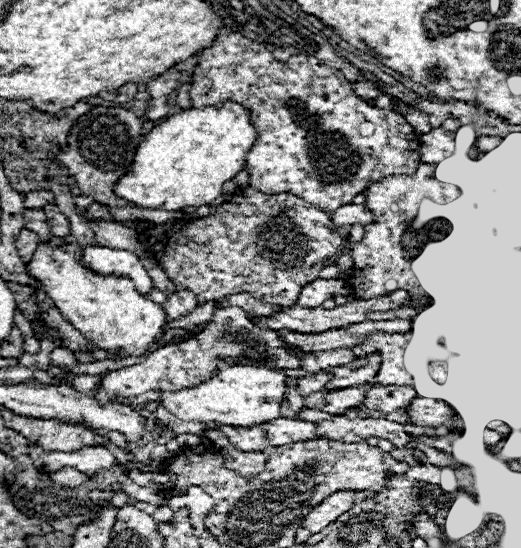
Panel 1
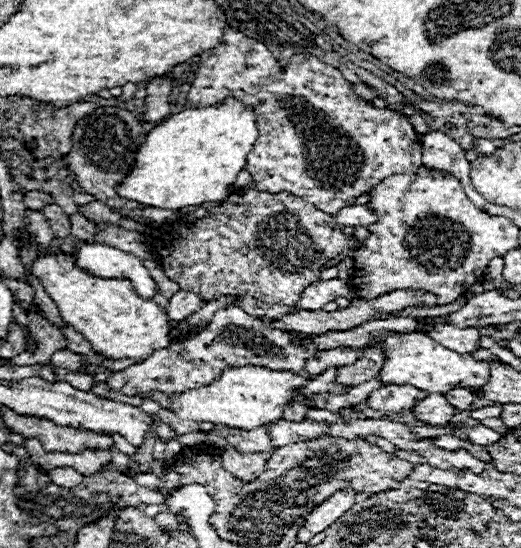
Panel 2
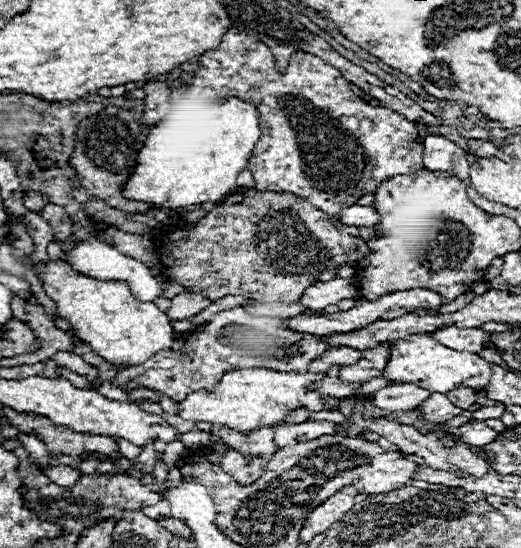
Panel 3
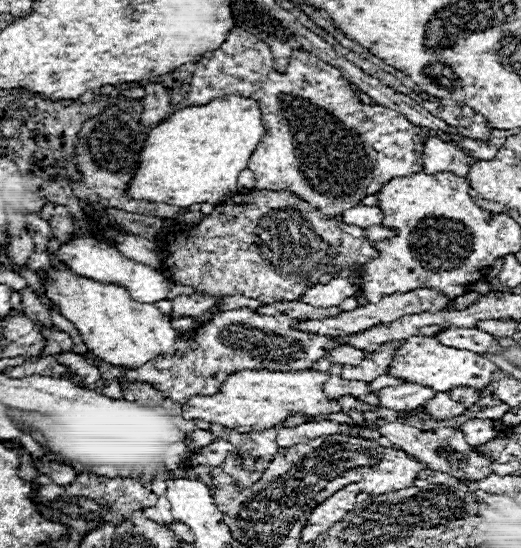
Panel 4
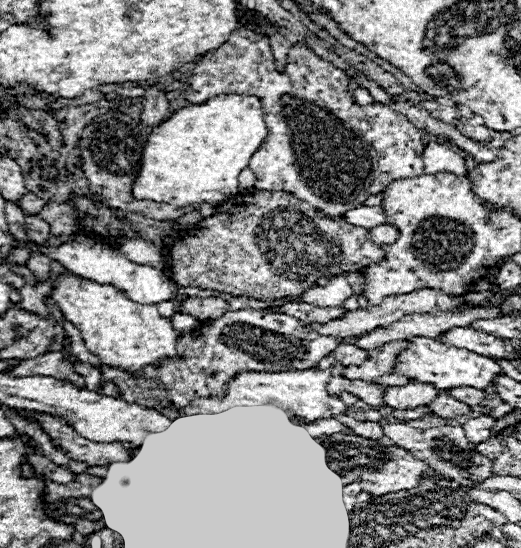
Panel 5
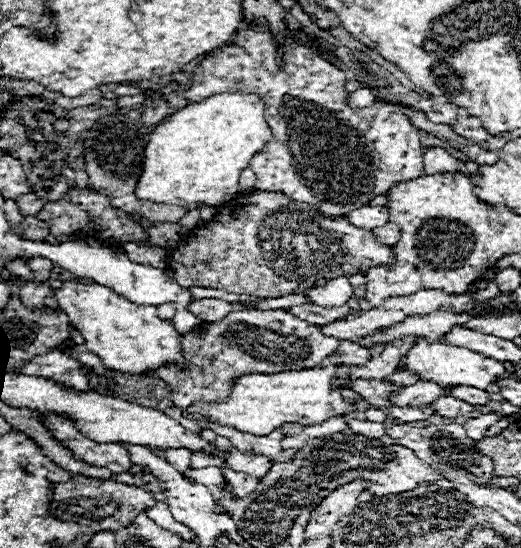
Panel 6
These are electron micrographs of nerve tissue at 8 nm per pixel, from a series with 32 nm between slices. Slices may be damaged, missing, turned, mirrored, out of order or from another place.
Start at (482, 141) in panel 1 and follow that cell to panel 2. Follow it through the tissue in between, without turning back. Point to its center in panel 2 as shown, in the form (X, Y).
(483, 147)

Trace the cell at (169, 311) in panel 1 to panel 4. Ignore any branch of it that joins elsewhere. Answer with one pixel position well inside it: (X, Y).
(184, 305)

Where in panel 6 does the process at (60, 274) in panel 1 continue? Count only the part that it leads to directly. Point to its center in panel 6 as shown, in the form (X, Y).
(128, 338)

